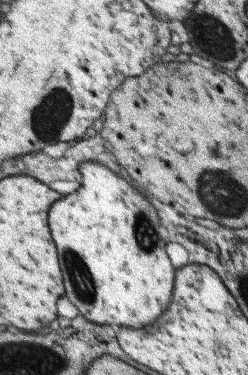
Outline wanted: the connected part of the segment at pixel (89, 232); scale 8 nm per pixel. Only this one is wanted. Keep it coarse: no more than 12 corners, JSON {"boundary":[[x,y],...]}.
{"boundary":[[82,164],[50,228],[90,322],[172,302],[170,232],[128,178]]}

